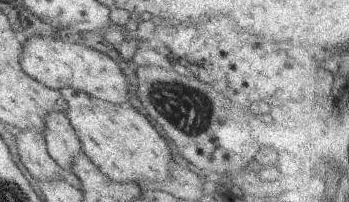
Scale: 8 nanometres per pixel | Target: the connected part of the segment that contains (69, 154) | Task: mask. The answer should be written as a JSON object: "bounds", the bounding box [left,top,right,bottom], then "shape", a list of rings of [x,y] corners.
{"bounds":[41,112,81,170],"shape":[[[49,112],[44,118],[44,131],[41,134],[50,158],[59,167],[70,170],[73,156],[81,152],[81,146],[67,116]]]}

